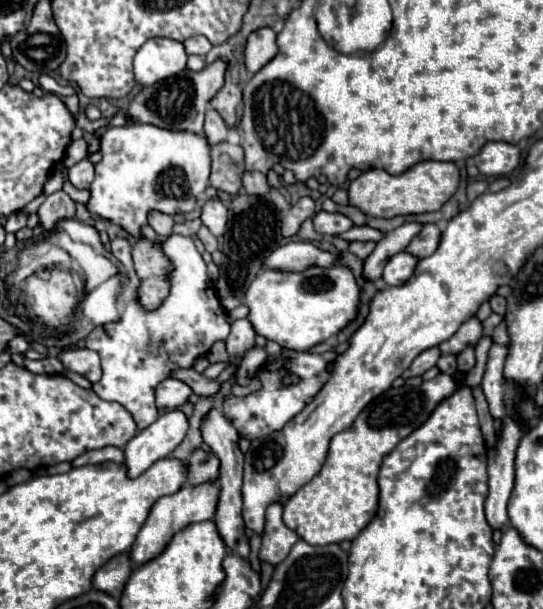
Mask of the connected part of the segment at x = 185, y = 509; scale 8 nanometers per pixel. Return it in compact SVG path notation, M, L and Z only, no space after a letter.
M207 481L207 483L201 483L197 487L193 485L183 485L177 493L173 495L167 495L167 497L161 497L145 525L141 527L133 547L131 547L131 561L141 565L143 561L149 561L151 557L155 557L155 553L161 553L163 551L163 545L167 545L167 541L183 527L191 525L191 523L199 523L199 521L211 521L215 517L215 507L217 507L217 499L219 499L219 485L215 481Z

